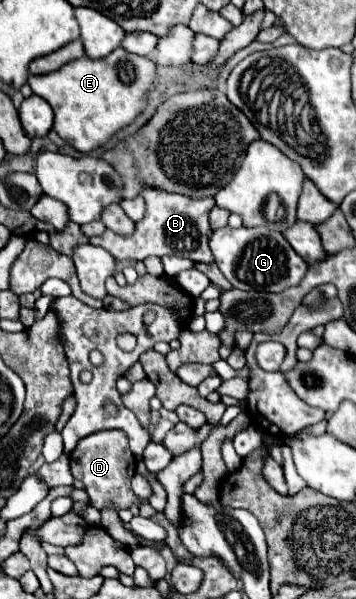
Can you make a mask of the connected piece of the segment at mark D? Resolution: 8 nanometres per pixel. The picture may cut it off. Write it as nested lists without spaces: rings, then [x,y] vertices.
[[[107,430],[95,432],[83,438],[77,448],[69,456],[71,460],[71,474],[75,480],[85,484],[85,492],[89,494],[93,506],[97,510],[103,508],[131,508],[133,504],[141,506],[143,500],[131,494],[131,478],[135,474],[135,456],[129,450],[129,438],[123,430]]]

